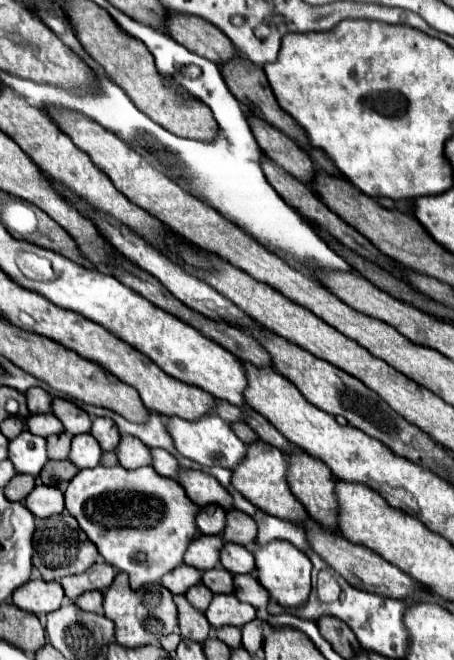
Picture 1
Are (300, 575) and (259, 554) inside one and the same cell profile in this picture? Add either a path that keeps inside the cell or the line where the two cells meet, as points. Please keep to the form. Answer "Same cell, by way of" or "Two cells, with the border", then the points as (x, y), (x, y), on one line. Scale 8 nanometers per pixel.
Same cell, by way of (280, 566)

